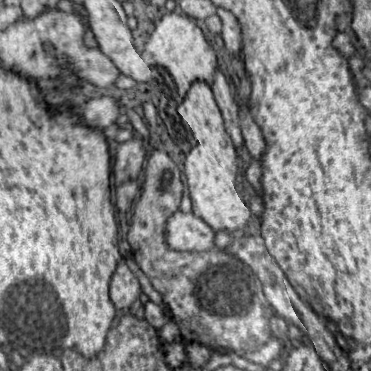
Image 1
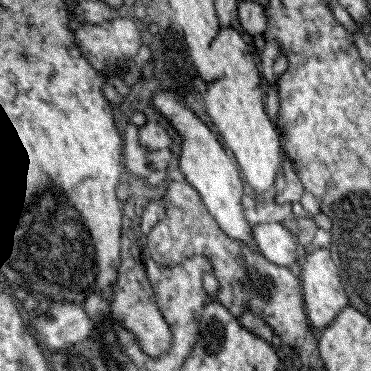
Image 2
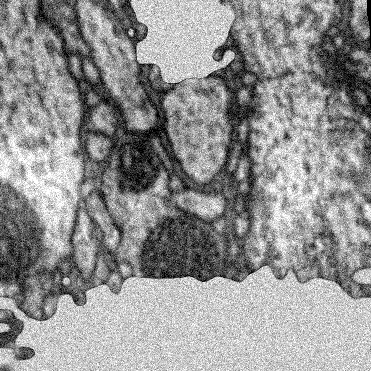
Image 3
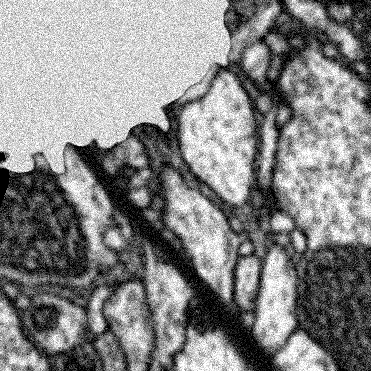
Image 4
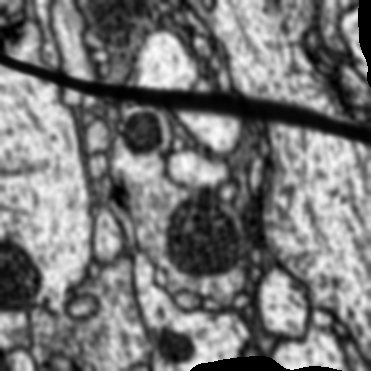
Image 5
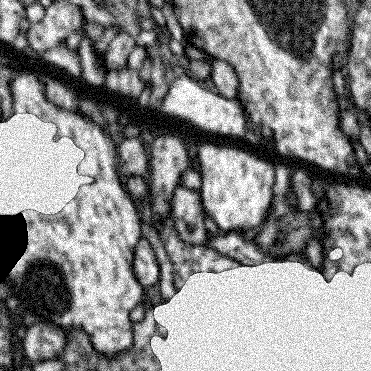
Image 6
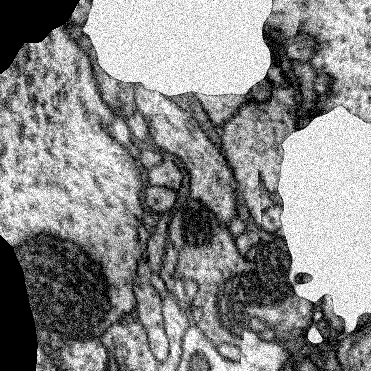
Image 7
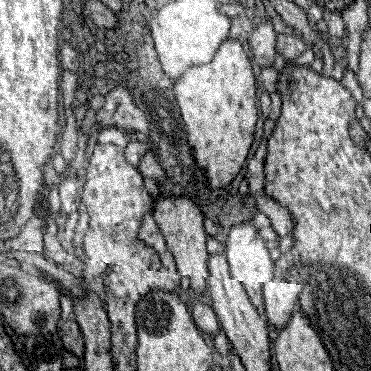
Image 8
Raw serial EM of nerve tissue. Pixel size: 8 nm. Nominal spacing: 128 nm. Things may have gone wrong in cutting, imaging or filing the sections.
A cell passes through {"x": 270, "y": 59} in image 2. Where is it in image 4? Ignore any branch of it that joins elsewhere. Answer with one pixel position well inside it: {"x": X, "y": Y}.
{"x": 257, "y": 59}

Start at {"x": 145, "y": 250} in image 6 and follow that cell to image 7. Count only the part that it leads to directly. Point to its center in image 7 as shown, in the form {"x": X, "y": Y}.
{"x": 150, "y": 313}

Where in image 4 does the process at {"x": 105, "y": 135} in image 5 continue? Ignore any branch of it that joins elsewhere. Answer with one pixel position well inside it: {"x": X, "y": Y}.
{"x": 129, "y": 151}

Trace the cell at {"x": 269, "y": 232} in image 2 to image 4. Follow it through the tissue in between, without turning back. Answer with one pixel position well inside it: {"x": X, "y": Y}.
{"x": 248, "y": 271}

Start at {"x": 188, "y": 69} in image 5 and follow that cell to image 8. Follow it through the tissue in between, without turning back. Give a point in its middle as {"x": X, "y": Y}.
{"x": 187, "y": 30}

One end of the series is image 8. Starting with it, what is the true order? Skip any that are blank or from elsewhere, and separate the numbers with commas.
8, 4, 2, 7, 3, 5, 1, 6

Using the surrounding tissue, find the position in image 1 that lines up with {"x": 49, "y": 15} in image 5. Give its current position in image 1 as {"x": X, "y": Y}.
{"x": 102, "y": 1}

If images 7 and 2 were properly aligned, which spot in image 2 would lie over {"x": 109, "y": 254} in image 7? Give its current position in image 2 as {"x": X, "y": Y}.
{"x": 98, "y": 233}

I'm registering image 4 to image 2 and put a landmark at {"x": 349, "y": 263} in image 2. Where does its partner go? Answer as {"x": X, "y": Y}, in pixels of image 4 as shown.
{"x": 308, "y": 293}

